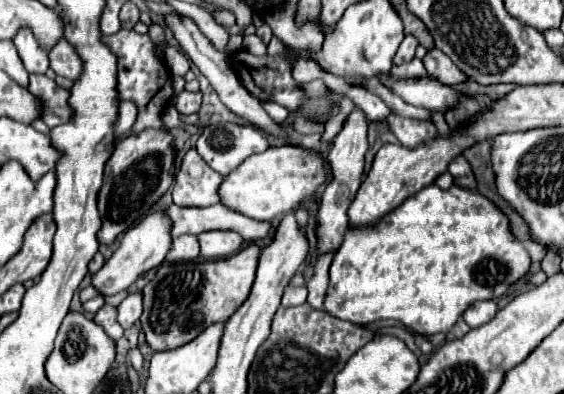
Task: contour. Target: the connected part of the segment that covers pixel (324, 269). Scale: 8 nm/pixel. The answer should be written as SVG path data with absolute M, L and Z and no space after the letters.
M324 254L318 258L316 262L316 272L314 276L306 282L306 288L308 288L308 304L310 306L316 306L322 310L324 306L324 296L326 296L326 288L328 288L328 268L330 268L330 262L332 262L332 254Z

